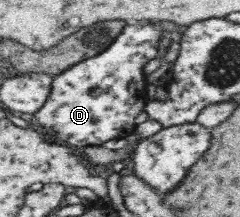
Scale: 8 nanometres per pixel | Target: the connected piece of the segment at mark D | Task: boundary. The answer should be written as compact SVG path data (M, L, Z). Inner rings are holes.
M134 23L123 26L114 41L94 57L56 76L53 93L42 109L34 114L39 128L52 132L70 146L103 145L106 141L125 139L135 132L135 119L150 101L150 87L144 67L160 55L162 37L176 23ZM98 91L100 95L92 95Z

